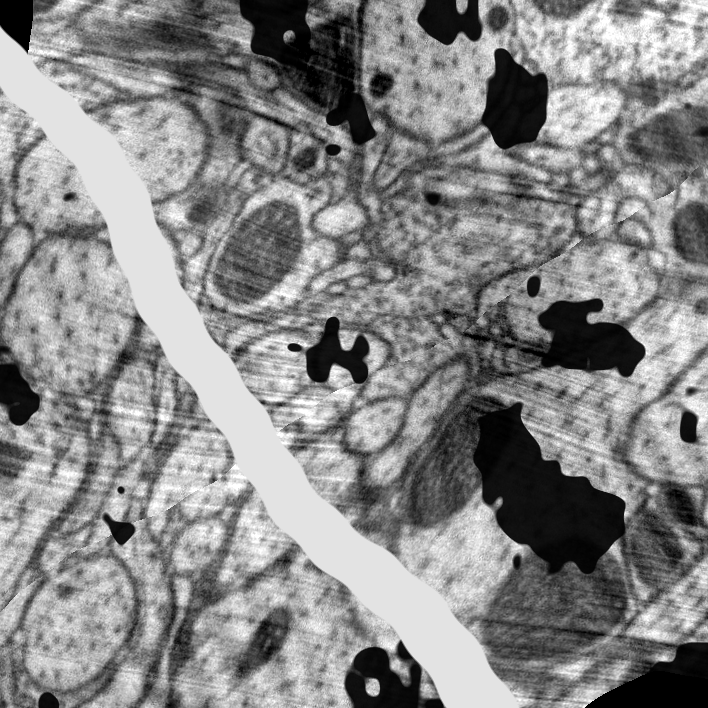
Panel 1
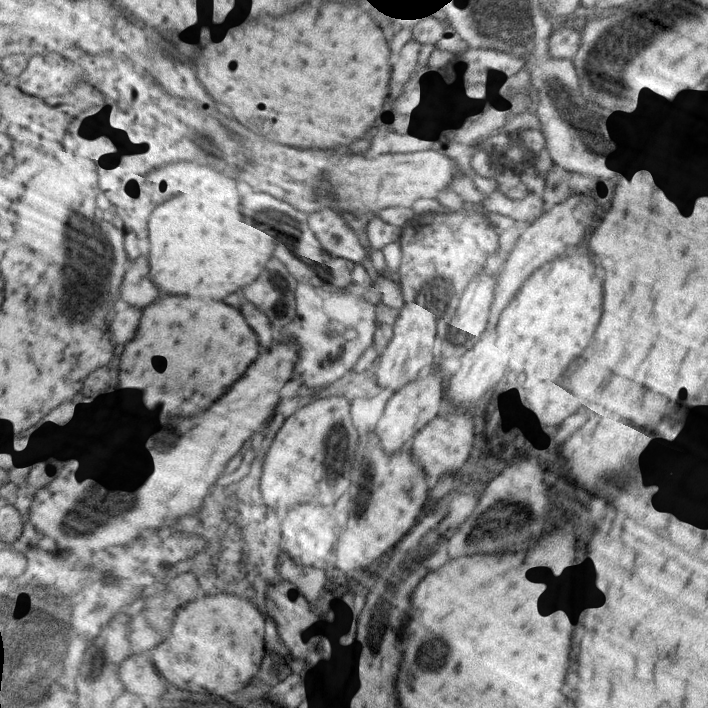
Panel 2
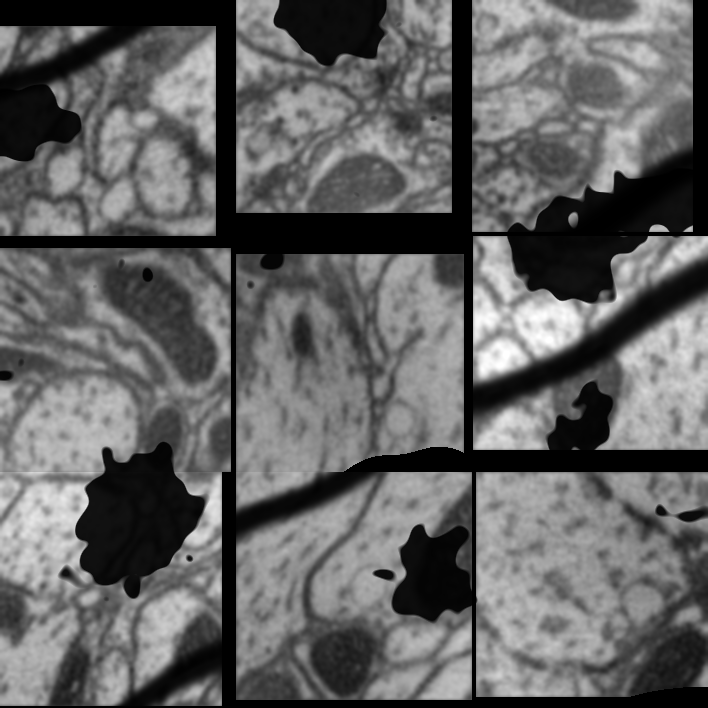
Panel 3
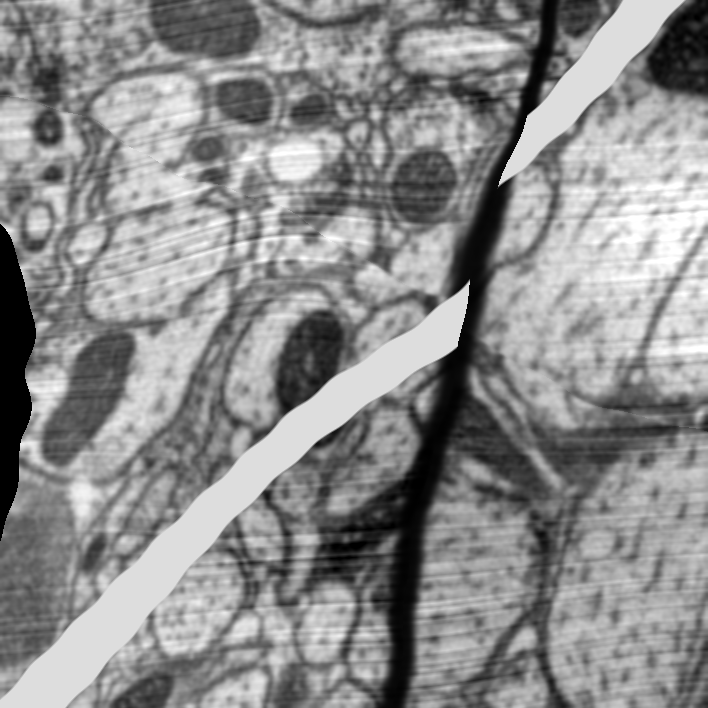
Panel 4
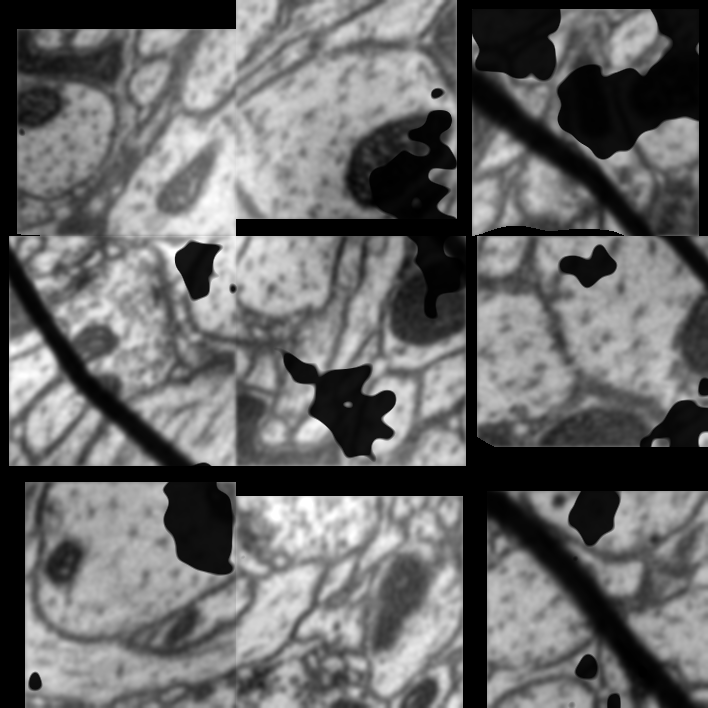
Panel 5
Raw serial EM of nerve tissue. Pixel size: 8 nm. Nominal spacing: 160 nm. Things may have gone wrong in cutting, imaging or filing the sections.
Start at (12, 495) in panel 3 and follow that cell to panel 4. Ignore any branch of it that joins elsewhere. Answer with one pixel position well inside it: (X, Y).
(87, 244)

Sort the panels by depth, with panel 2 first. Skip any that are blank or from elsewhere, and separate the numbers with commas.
2, 4, 3, 1, 5

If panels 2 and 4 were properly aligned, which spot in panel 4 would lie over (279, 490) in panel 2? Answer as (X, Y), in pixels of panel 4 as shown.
(245, 390)

